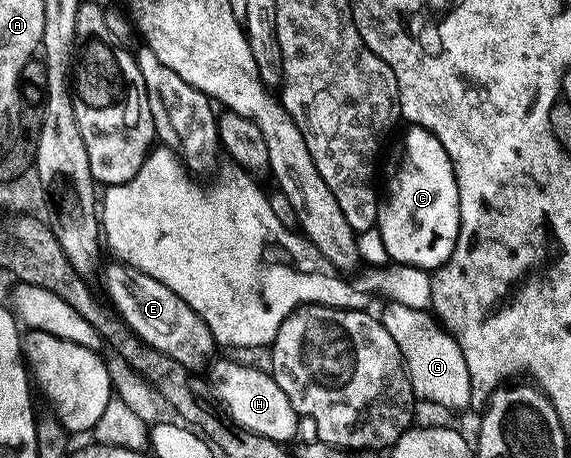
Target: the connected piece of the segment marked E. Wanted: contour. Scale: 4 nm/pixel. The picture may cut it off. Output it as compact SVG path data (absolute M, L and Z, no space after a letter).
M113 263L100 272L102 284L106 287L105 299L122 315L124 322L132 326L136 335L148 342L148 346L156 346L156 350L176 358L176 362L186 368L197 369L197 364L216 348L212 334L202 320L175 292L168 290L164 282L156 282L156 278L148 278L148 274L127 264Z

